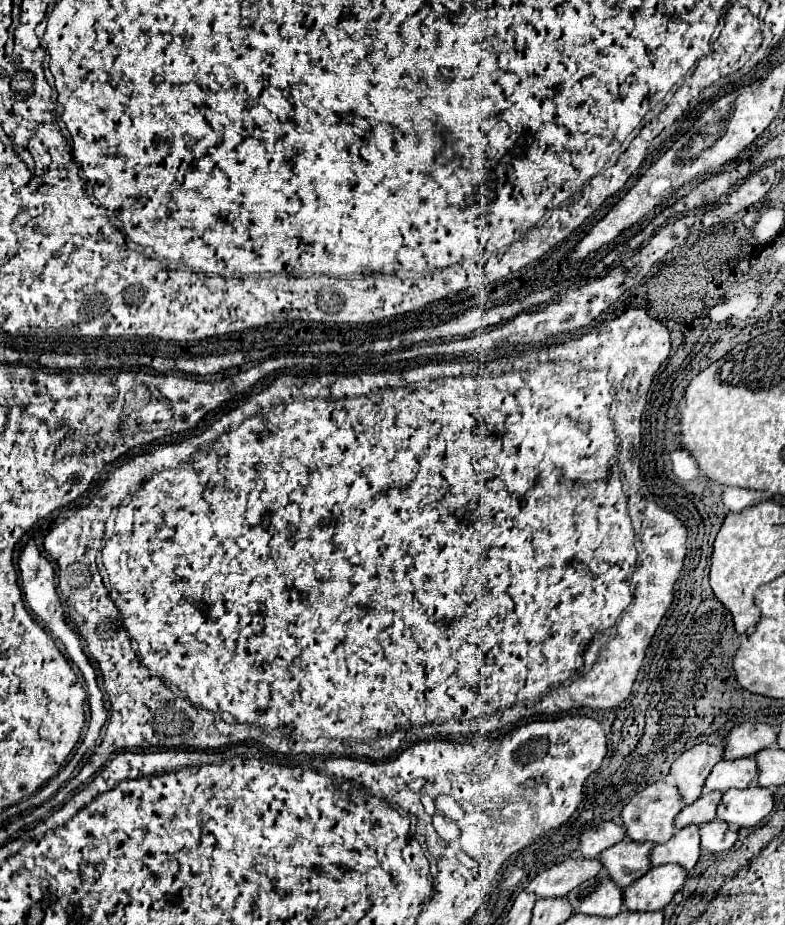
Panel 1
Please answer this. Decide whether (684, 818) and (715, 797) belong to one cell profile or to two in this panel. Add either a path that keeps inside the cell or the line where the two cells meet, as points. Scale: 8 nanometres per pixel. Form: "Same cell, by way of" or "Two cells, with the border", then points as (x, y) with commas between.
Same cell, by way of (700, 807)

